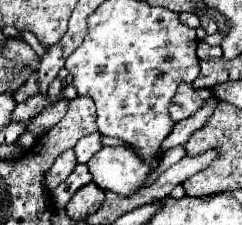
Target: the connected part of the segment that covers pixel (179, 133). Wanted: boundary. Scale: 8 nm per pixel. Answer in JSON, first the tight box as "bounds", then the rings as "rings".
{"bounds":[160,97,218,151],"rings":[[[210,97],[210,101],[206,101],[206,105],[204,105],[202,109],[198,109],[198,113],[194,113],[194,117],[188,117],[186,121],[176,123],[174,129],[172,129],[172,133],[162,141],[160,149],[162,149],[162,151],[168,151],[168,149],[172,149],[172,147],[184,145],[184,143],[188,141],[188,137],[190,137],[196,129],[200,129],[200,127],[206,123],[206,119],[212,115],[212,109],[214,109],[216,105],[218,105],[218,99],[216,99],[216,97]]]}

